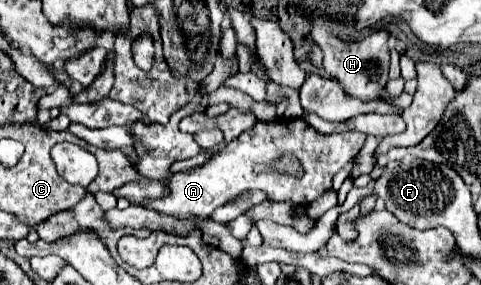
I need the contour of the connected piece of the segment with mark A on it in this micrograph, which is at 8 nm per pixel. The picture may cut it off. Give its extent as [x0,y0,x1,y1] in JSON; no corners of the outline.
[142,119,366,219]

